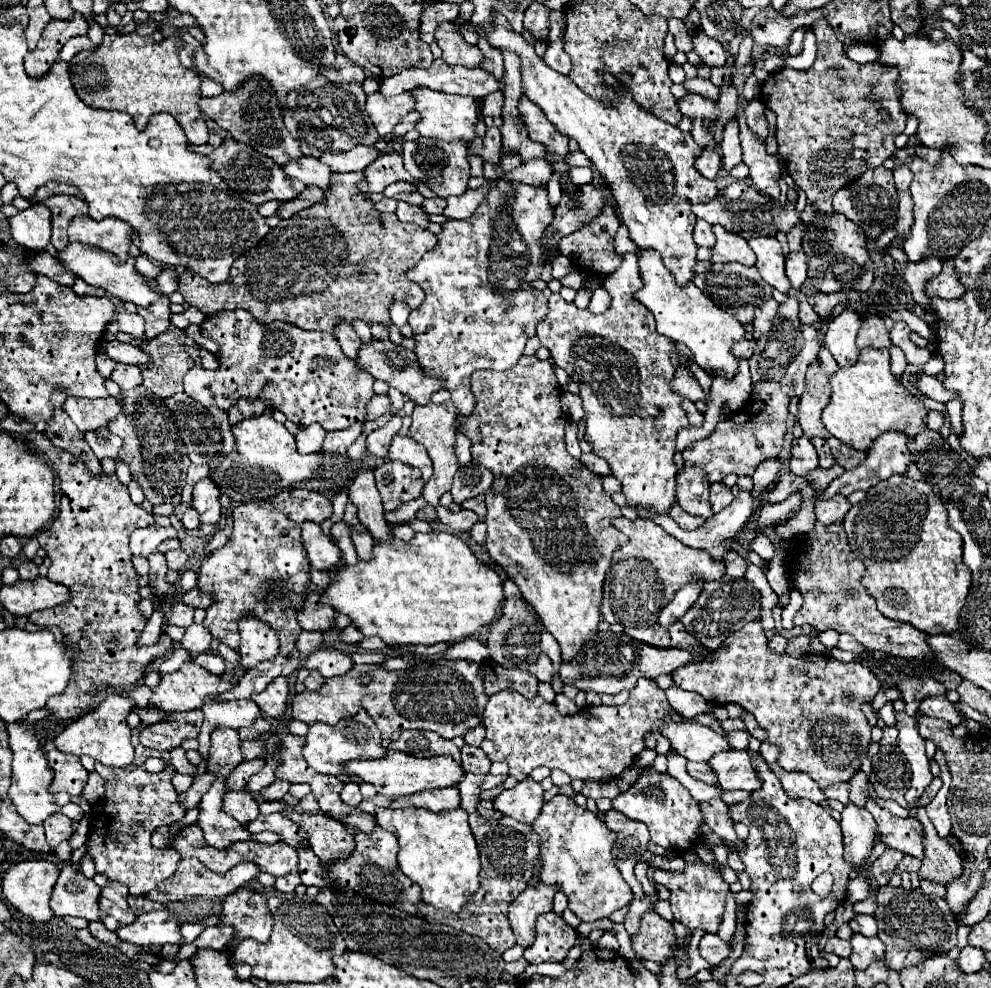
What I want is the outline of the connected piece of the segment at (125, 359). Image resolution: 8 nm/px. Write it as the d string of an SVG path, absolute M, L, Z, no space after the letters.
M118 340L106 342L104 352L106 352L112 360L116 360L116 362L120 362L120 364L144 366L144 364L150 364L150 360L152 360L152 358L148 356L148 352L144 352L142 348L138 348L138 346L134 346L134 344L122 344L122 342L118 342Z

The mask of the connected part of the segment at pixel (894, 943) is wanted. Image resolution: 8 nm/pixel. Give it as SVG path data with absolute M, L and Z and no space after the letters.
M882 886L878 890L878 910L874 918L878 922L878 938L886 946L886 964L892 970L900 972L900 968L908 968L908 964L920 964L920 960L946 954L956 946L956 916L952 916L944 898L924 894L920 888L904 890L902 886Z

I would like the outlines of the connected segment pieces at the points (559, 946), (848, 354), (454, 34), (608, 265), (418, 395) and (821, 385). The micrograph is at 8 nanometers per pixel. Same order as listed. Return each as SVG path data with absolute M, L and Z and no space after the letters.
M548 912L536 920L536 940L524 950L530 964L564 962L576 944L576 930L556 912Z
M844 310L828 324L824 344L842 368L852 366L858 358L858 348L854 340L860 330L860 324L862 316L856 310Z
M444 22L436 28L436 42L442 48L442 58L448 64L458 64L466 68L478 68L484 62L482 50L478 46L470 46L460 32L456 30L454 22Z
M606 204L594 220L584 224L584 228L580 228L580 232L572 232L572 234L564 236L564 240L560 240L560 254L568 256L572 260L572 264L576 268L584 270L586 274L608 276L608 274L616 272L616 268L620 268L622 258L624 258L624 256L616 254L616 250L614 250L614 236L616 236L618 226L620 226L620 218L616 216L616 208L612 208L612 204Z
M372 340L372 344L368 344L368 346L362 344L360 354L358 354L358 368L366 370L368 374L372 374L378 380L384 380L390 388L400 390L402 394L410 396L418 404L430 402L430 396L444 386L444 382L440 378L432 378L420 368L420 362L416 360L414 352L406 350L404 346L392 344L390 340Z
M812 362L806 372L806 390L800 396L798 422L808 438L828 440L830 432L820 420L822 408L826 408L830 400L830 374L818 368L818 362Z

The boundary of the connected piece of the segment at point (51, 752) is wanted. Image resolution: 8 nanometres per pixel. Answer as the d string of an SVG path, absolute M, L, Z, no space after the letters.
M54 734L46 736L44 754L46 754L46 760L48 760L52 772L54 772L50 792L68 792L72 796L80 796L82 788L84 788L84 784L88 780L88 772L80 764L78 756L56 750Z

